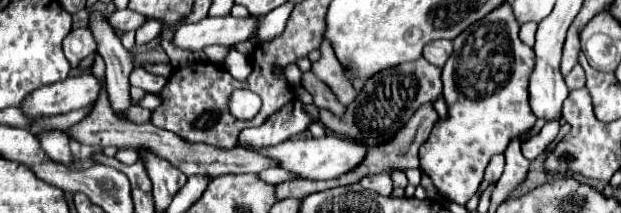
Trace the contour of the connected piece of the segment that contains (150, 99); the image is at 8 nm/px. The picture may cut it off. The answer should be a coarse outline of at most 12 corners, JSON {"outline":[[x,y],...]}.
{"outline":[[146,92],[138,105],[149,110],[154,110],[161,104],[158,93]]}

